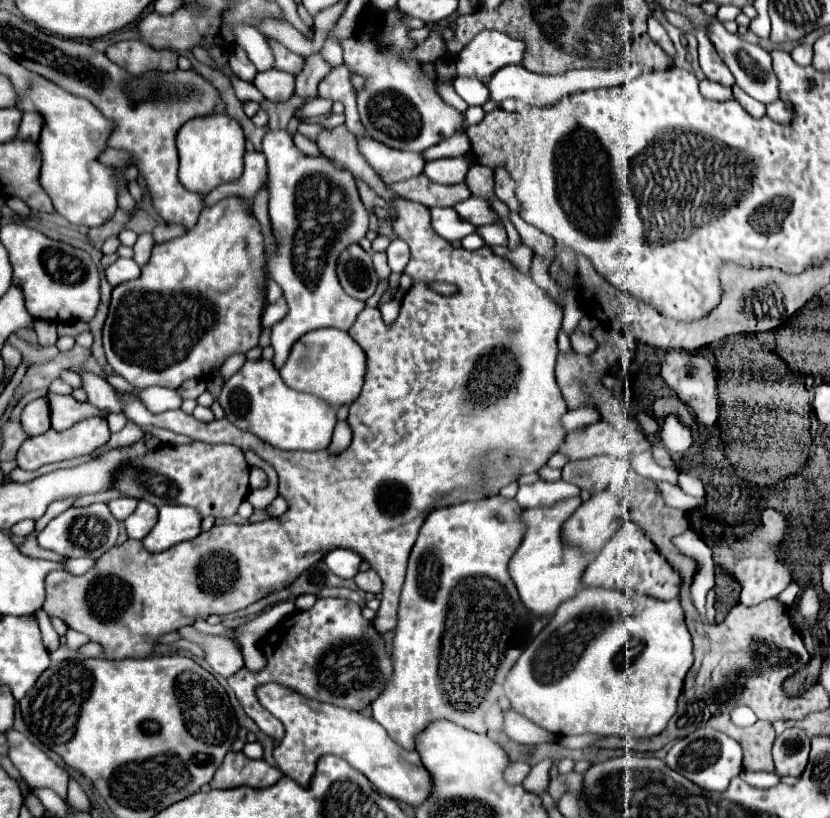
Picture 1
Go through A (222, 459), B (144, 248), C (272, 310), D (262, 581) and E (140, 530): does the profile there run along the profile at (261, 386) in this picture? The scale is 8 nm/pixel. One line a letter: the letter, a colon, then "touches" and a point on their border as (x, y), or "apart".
A: apart
B: apart
C: apart
D: touches (268, 442)
E: apart

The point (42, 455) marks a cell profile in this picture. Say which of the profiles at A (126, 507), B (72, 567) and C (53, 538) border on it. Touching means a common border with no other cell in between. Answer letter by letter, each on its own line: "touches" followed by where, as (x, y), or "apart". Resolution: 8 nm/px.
A: apart
B: apart
C: apart

